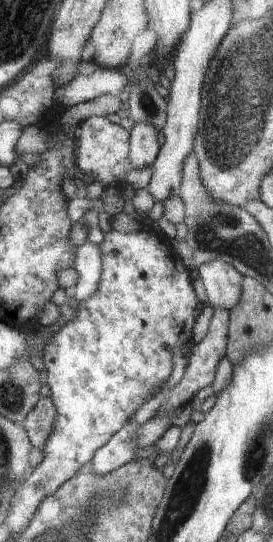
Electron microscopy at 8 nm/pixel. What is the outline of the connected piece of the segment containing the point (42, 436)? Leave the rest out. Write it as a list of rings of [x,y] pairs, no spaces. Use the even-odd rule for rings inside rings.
[[[43,397],[40,403],[25,421],[24,426],[32,443],[40,450],[46,450],[46,444],[50,444],[52,432],[58,428],[58,406],[51,397]]]

